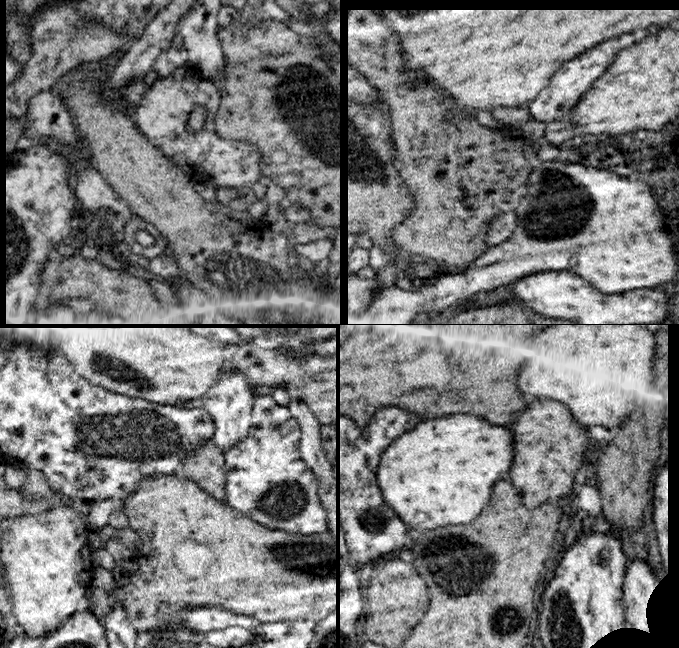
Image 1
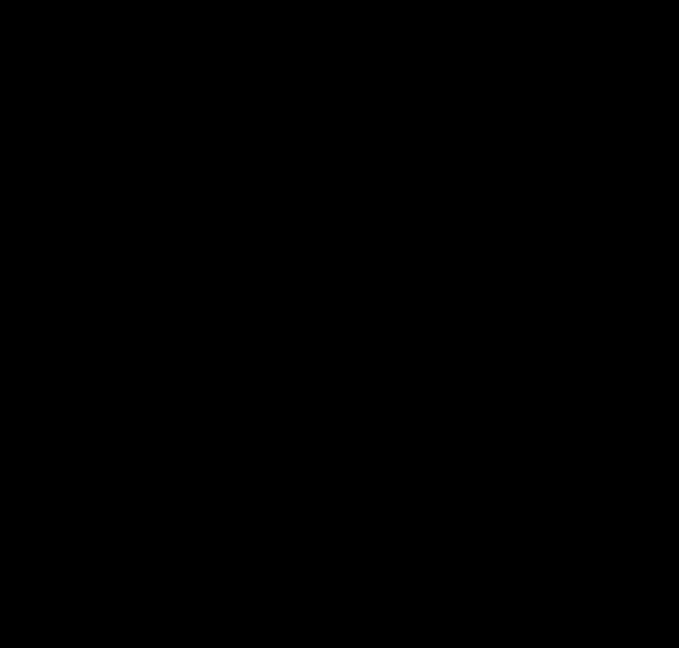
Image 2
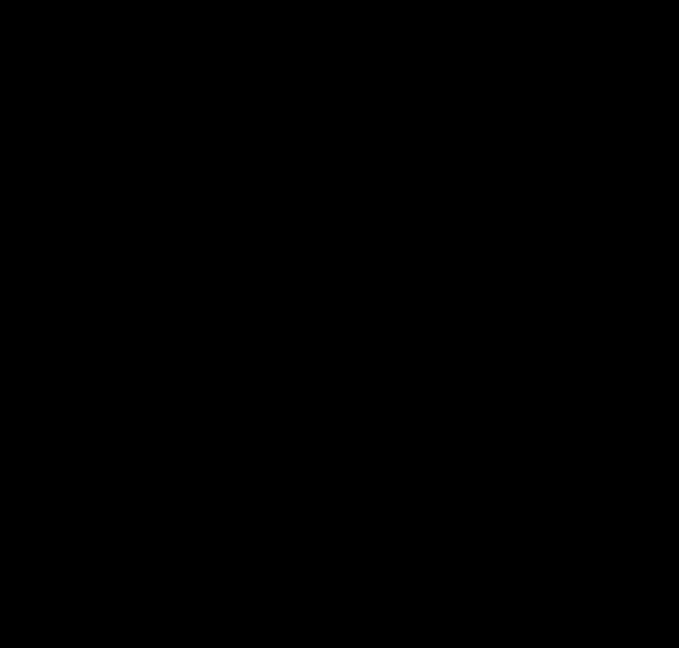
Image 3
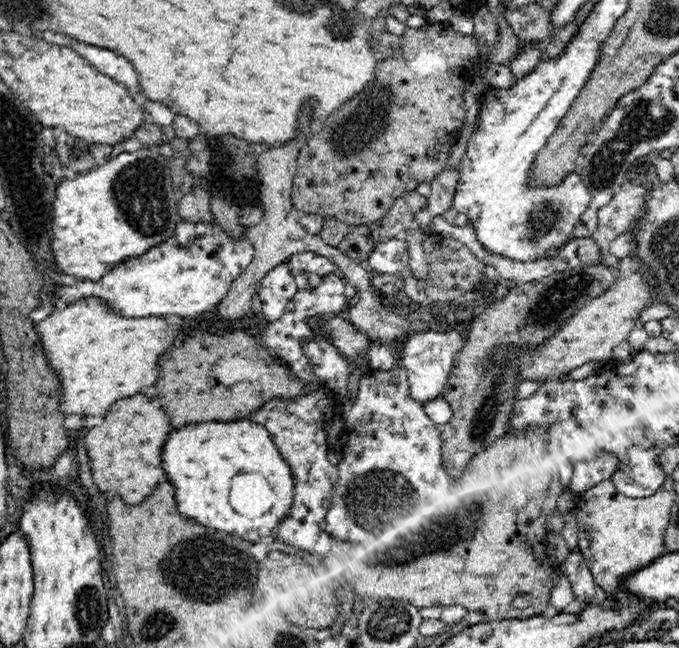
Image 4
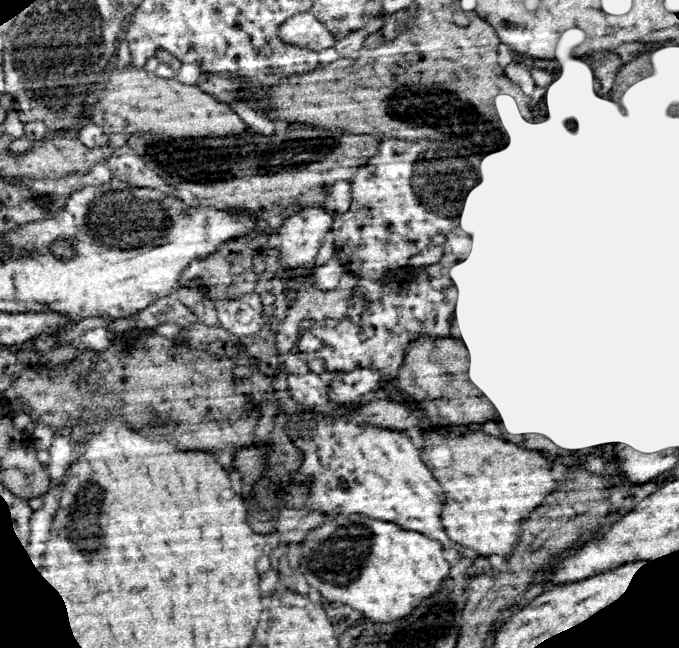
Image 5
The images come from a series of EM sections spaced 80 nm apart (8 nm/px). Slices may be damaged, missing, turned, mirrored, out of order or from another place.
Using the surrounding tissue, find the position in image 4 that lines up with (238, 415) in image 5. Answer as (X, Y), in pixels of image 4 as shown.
(319, 193)

